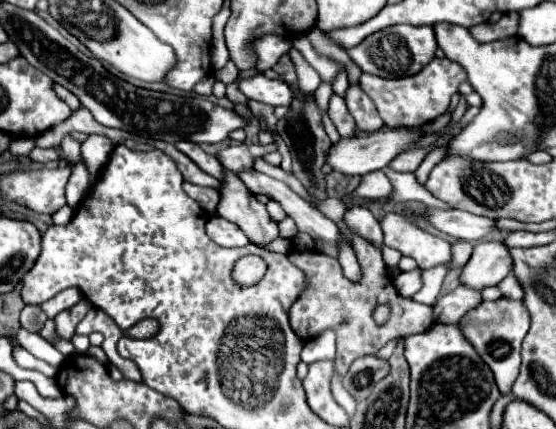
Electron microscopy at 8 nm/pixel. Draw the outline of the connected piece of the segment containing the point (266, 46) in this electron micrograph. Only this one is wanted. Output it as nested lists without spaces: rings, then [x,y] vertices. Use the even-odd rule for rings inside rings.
[[[261,35],[253,39],[251,49],[257,57],[257,63],[255,63],[257,71],[265,71],[265,69],[271,69],[279,61],[279,57],[291,49],[291,41],[281,35]]]

